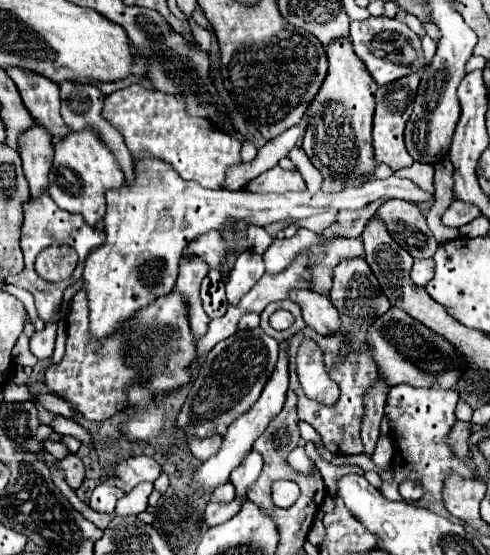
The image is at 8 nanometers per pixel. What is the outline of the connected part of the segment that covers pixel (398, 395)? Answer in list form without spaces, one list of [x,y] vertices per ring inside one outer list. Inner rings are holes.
[[[406,383],[394,385],[388,393],[386,401],[386,417],[390,421],[392,437],[394,437],[394,457],[390,463],[392,481],[382,481],[380,493],[390,501],[404,501],[398,493],[398,485],[406,479],[420,481],[424,487],[424,497],[414,501],[414,505],[424,507],[436,515],[442,515],[446,519],[454,519],[444,503],[442,503],[442,487],[448,473],[458,473],[462,477],[474,477],[472,469],[460,461],[452,447],[448,445],[448,433],[456,423],[456,403],[458,403],[458,391],[456,389],[416,389]]]

